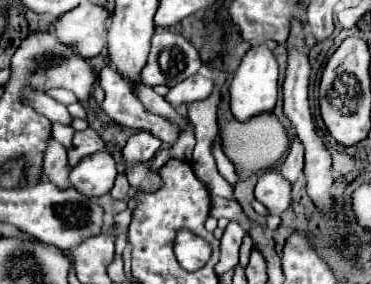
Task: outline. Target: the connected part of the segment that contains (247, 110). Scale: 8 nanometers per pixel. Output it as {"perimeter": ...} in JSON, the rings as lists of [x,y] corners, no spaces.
{"perimeter":[[[253,47],[245,53],[233,81],[231,81],[231,113],[235,119],[249,121],[253,115],[271,113],[277,103],[277,61],[273,53],[265,47]]]}

